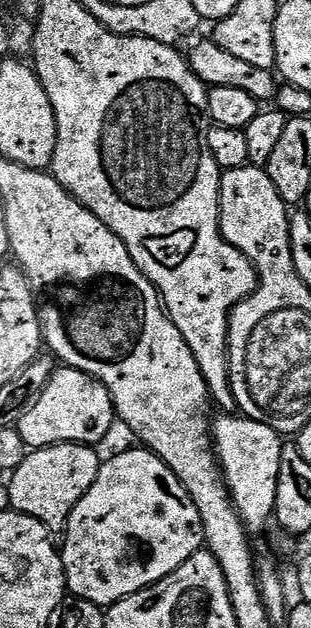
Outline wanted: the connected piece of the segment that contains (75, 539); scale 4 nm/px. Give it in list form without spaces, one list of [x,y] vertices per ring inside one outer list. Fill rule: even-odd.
[[[144,446],[136,447],[102,463],[95,486],[83,494],[63,533],[65,548],[63,544],[60,553],[68,595],[97,604],[102,610],[167,578],[167,574],[179,570],[187,558],[202,551],[205,543],[201,515],[195,510],[195,502],[191,502],[191,494],[187,494],[183,482],[175,478],[173,471],[154,452]]]

